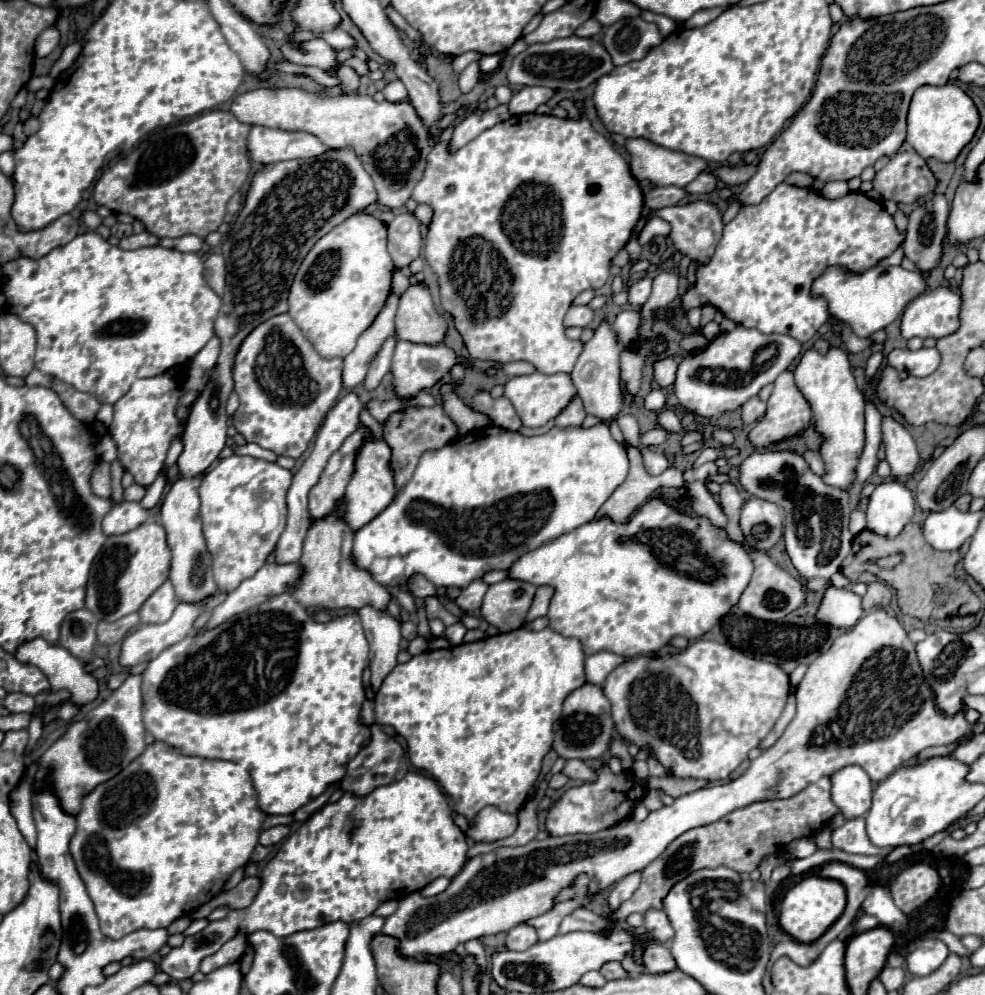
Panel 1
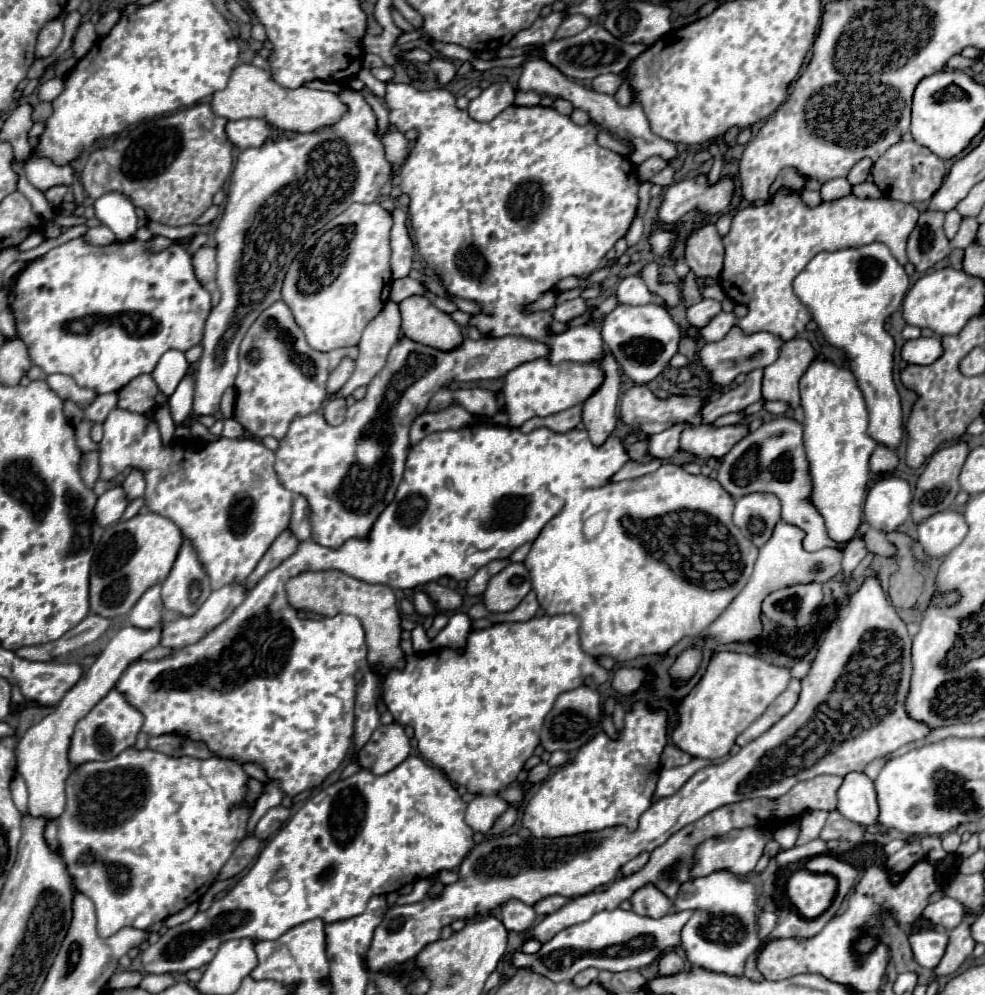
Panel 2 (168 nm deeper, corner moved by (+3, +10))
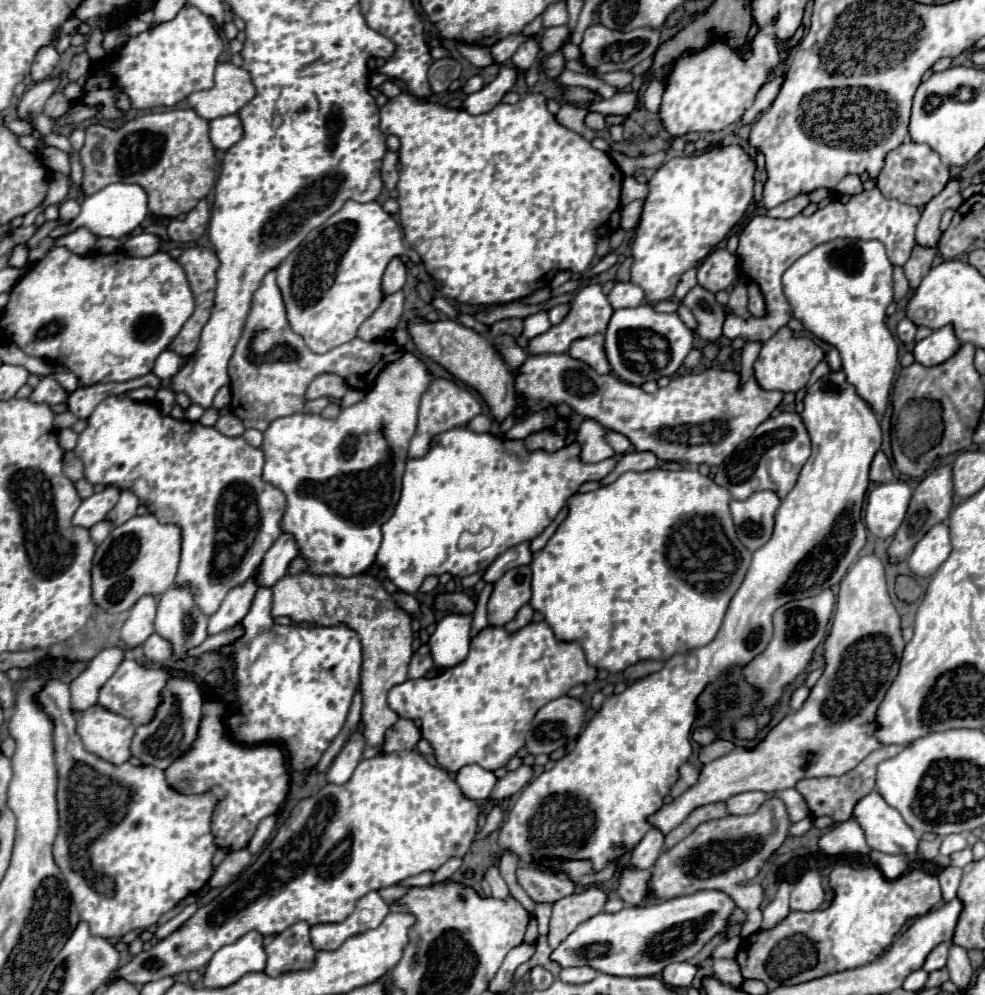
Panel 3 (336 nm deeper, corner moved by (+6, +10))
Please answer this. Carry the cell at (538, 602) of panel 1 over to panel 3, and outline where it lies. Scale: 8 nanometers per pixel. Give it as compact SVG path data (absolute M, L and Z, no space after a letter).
M526 603L526 605L524 605L524 607L522 607L518 613L516 613L516 617L504 625L504 629L518 631L520 627L524 627L524 625L528 625L528 623L532 621L532 613L534 613L534 609L532 609L532 607Z

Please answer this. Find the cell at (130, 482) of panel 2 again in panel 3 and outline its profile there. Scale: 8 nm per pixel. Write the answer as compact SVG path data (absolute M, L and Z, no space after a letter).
M122 491L122 495L120 495L120 501L116 503L116 507L108 513L108 517L106 519L110 519L114 525L122 525L124 521L128 521L130 517L134 517L134 513L136 513L136 507L140 505L140 501L138 501L138 497L132 493L132 491Z

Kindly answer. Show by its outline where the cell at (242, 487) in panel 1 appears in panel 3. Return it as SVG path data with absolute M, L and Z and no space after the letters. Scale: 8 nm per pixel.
M106 397L88 417L88 427L80 433L74 453L84 461L84 475L92 485L100 483L136 491L140 503L146 505L158 521L174 523L182 529L182 559L176 583L188 581L192 585L194 601L206 615L212 615L226 593L232 587L242 585L254 573L264 553L282 533L286 495L262 479L264 453L258 447L248 445L244 437L232 439L218 433L214 427L164 417L156 403Z

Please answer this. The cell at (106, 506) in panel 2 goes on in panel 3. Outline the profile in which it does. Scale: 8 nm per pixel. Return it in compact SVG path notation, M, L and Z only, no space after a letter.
M106 487L100 493L94 493L92 497L84 499L78 511L74 513L74 525L82 525L90 529L92 525L104 521L110 509L118 503L118 497L120 497L118 487Z

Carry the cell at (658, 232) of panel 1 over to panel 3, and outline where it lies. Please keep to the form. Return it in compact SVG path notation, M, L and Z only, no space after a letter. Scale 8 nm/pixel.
M728 145L712 149L698 157L676 157L666 161L648 181L650 193L644 199L644 211L638 223L636 239L632 243L632 283L644 289L650 303L670 299L684 271L696 267L722 239L728 237L730 229L742 221L746 209L754 201L754 167L756 163L740 145Z

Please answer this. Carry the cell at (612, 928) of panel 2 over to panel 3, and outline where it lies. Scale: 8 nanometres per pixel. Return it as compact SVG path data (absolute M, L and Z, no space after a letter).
M698 891L686 897L674 897L644 907L624 907L616 913L598 913L576 927L556 949L550 961L562 969L588 965L600 973L622 977L658 975L668 963L692 959L732 915L734 901L724 891Z

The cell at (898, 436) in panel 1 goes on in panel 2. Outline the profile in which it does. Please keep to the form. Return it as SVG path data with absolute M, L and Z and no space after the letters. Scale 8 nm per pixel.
M885 243L817 253L793 281L795 295L811 311L827 343L843 349L851 359L849 371L855 375L869 411L867 433L891 449L897 449L901 441L903 417L899 393L893 383L895 341L883 325L903 303L907 289L909 277Z

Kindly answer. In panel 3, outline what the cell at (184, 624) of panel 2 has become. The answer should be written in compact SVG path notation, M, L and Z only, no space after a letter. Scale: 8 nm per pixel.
M152 633L144 643L144 655L156 665L166 665L168 657L172 655L172 643L164 641L164 637L160 637L158 633Z

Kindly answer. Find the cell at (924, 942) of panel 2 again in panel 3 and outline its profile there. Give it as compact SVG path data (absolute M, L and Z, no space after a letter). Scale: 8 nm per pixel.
M948 941L936 945L936 947L928 953L922 969L928 971L928 973L930 973L930 971L936 971L936 969L942 969L942 967L946 965L946 961L948 961L948 951L950 951L950 943L948 943Z

